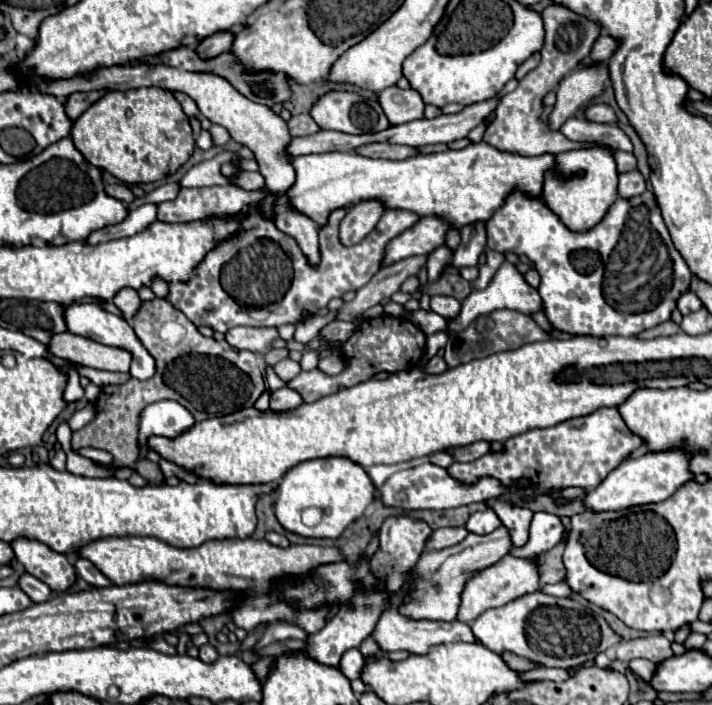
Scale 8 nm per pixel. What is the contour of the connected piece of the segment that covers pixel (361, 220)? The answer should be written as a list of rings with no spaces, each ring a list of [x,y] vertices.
[[[363,200],[361,204],[349,208],[347,216],[341,220],[339,226],[341,244],[351,246],[361,242],[375,228],[383,212],[385,212],[385,204],[381,204],[381,200]]]

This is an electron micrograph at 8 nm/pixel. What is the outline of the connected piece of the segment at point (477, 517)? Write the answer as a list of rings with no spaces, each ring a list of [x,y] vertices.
[[[485,508],[485,510],[479,510],[479,512],[473,512],[465,524],[465,528],[469,532],[475,532],[475,534],[485,534],[485,532],[493,532],[493,528],[499,528],[501,526],[501,520],[499,516],[495,514],[495,510],[491,508]]]

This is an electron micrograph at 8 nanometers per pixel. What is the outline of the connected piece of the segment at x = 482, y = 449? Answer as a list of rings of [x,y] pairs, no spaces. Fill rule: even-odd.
[[[473,442],[469,446],[457,448],[453,458],[455,458],[455,462],[471,462],[471,460],[481,458],[487,452],[489,452],[489,442]]]

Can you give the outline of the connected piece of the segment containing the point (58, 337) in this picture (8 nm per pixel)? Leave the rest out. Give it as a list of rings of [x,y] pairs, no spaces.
[[[61,332],[53,334],[47,344],[49,356],[57,356],[81,366],[109,370],[109,372],[129,372],[131,366],[131,352],[125,348],[113,348],[105,344],[97,344],[95,340]]]

